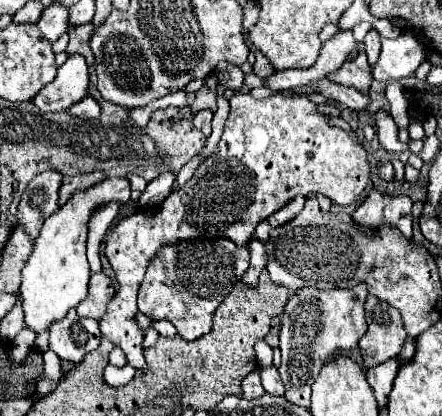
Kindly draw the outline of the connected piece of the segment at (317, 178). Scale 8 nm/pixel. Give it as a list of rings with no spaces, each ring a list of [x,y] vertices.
[[[237,93],[229,103],[229,119],[215,153],[161,205],[143,207],[133,217],[121,219],[105,241],[105,255],[119,281],[119,291],[109,303],[109,315],[99,321],[99,329],[123,349],[127,363],[135,369],[145,369],[141,347],[145,331],[135,321],[139,313],[135,299],[147,265],[161,247],[205,235],[225,237],[243,247],[251,241],[257,223],[293,197],[323,193],[333,203],[349,207],[371,183],[367,151],[347,131],[329,125],[309,99],[271,95],[257,101]]]

